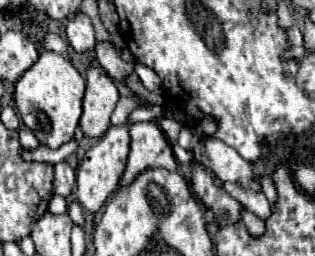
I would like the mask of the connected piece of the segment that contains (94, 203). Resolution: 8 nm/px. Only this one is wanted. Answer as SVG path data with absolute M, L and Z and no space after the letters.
M151 107L151 109L135 109L131 115L129 115L129 121L119 125L119 127L109 127L109 131L99 139L97 145L93 145L79 169L77 169L77 201L91 213L99 211L99 207L107 201L107 197L111 193L115 193L117 185L119 185L119 179L125 171L125 163L127 163L127 155L129 155L129 127L133 123L139 123L139 121L151 121L155 119L157 115L161 113L161 107Z

